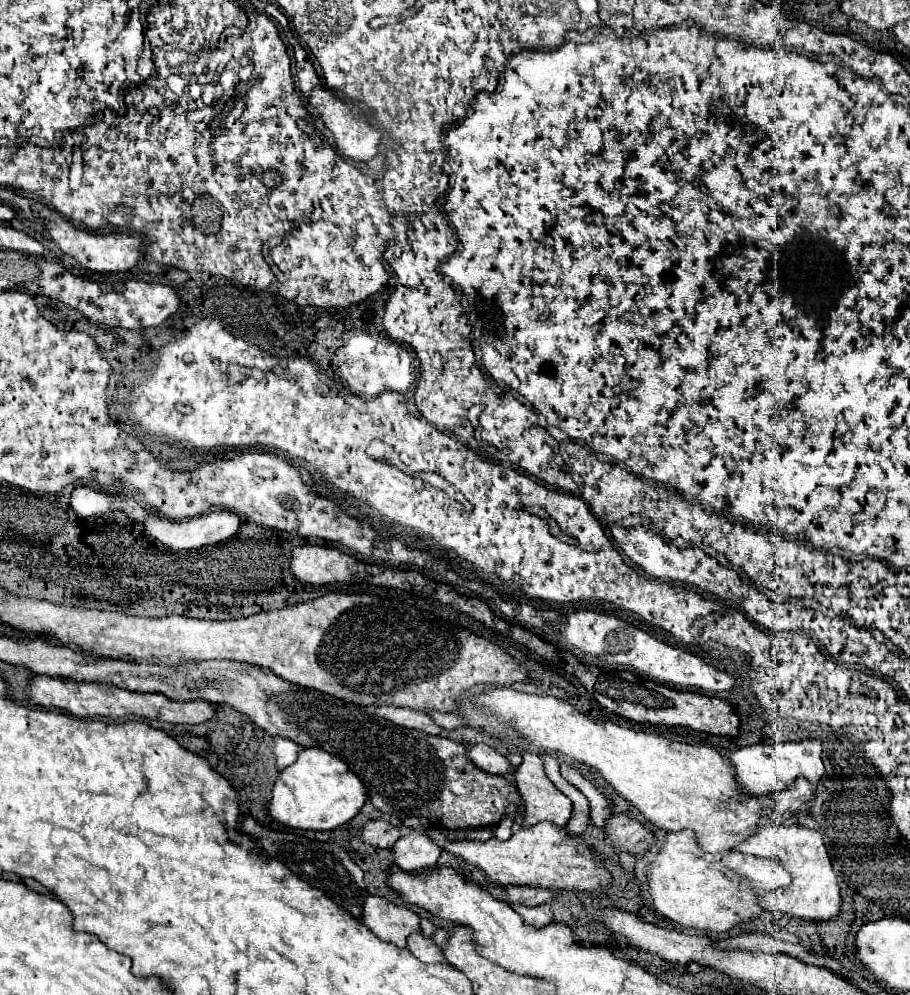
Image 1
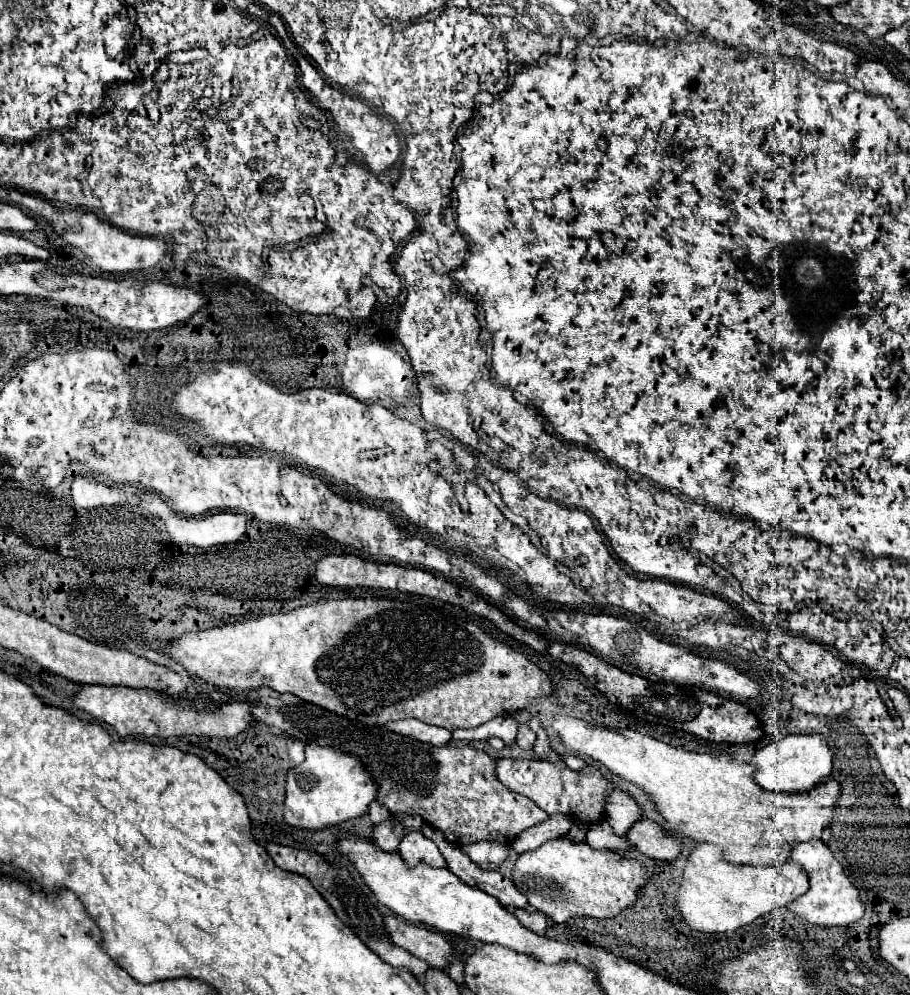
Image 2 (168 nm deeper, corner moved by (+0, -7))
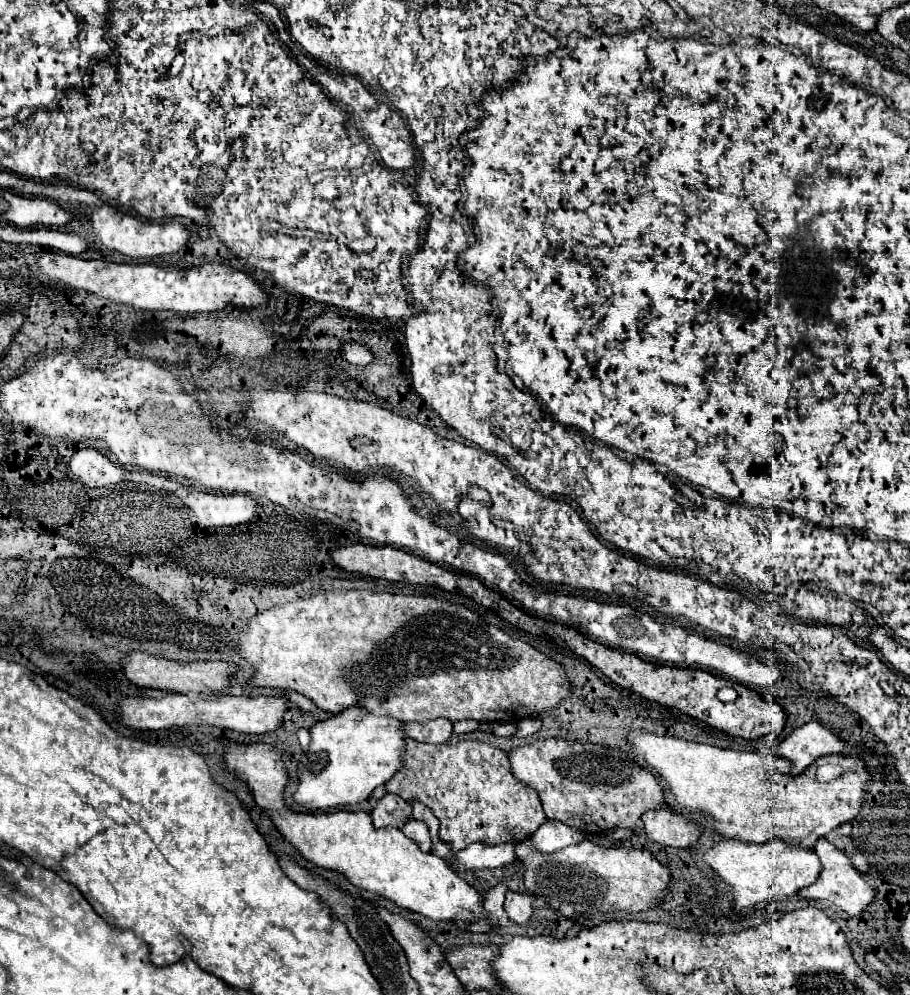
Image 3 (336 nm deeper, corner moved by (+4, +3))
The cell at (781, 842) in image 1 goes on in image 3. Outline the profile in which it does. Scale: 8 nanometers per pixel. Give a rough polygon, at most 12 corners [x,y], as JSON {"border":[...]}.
{"border":[[819,839],[823,873],[801,889],[803,899],[831,901],[849,915],[863,913],[875,887],[849,857]]}

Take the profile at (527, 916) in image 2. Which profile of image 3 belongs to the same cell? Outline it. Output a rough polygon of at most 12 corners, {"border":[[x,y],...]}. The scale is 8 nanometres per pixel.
{"border":[[507,891],[505,913],[513,923],[533,915],[533,895]]}

